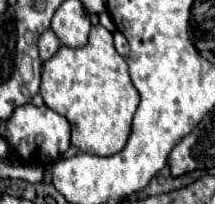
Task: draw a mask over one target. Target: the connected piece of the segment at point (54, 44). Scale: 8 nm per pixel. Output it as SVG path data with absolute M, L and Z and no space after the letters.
M51 30L43 32L43 36L41 36L41 40L39 40L39 54L41 54L41 60L47 62L59 48L61 48L61 42L57 40L57 36L55 36Z

